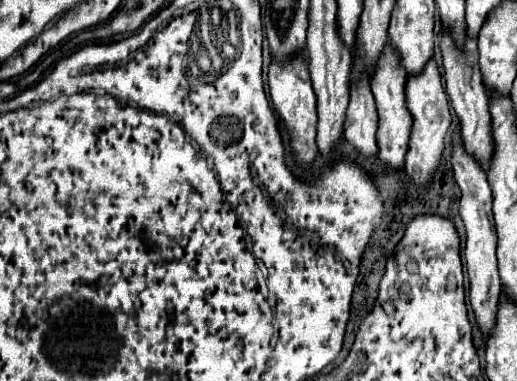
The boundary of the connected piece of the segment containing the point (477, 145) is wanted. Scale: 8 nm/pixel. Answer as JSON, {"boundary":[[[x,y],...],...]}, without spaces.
{"boundary":[[[445,35],[441,37],[441,51],[443,51],[443,69],[445,69],[445,89],[451,99],[451,105],[459,117],[459,129],[461,129],[461,141],[467,151],[467,155],[475,157],[477,163],[487,169],[489,159],[495,151],[495,141],[491,133],[491,115],[489,115],[489,95],[483,87],[481,73],[479,73],[479,53],[477,53],[477,41],[467,37],[465,51],[457,51],[451,39]]]}

